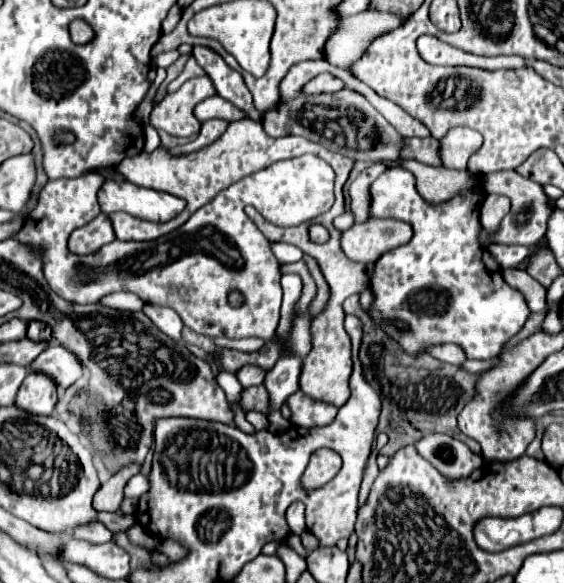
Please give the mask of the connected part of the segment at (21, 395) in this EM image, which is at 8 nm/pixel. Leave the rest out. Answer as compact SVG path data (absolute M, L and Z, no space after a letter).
M30 371L18 389L16 405L30 413L50 415L56 405L56 383L44 373Z

